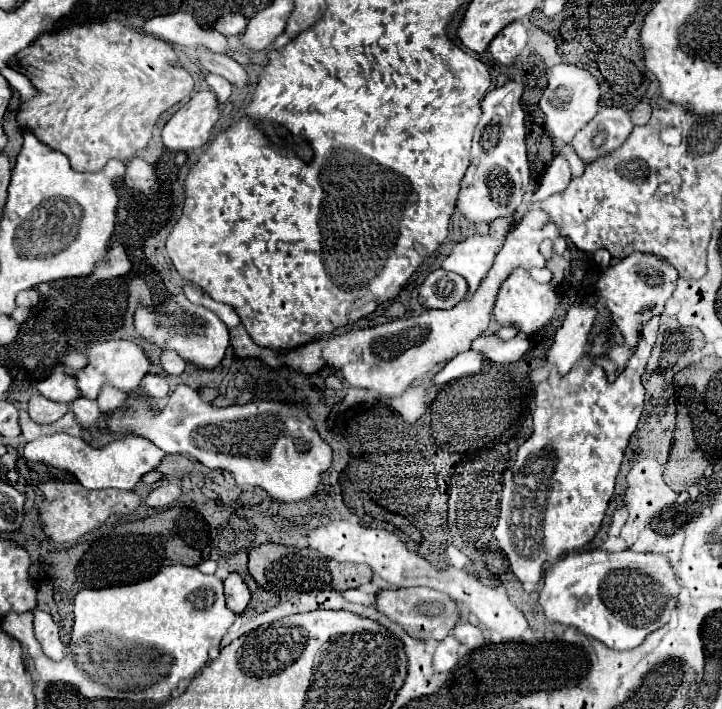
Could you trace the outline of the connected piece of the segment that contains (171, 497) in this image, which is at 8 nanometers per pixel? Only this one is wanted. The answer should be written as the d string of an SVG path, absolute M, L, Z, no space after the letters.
M168 484L168 486L158 486L158 488L154 488L148 496L146 496L146 500L144 500L144 504L146 506L150 506L150 508L158 508L158 506L170 506L172 502L176 502L176 498L180 496L180 488L176 486L176 484Z

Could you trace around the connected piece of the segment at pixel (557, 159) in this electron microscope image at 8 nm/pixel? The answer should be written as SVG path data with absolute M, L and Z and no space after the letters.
M554 154L554 160L550 162L550 166L548 166L546 174L544 174L544 180L540 184L540 200L564 190L568 186L570 178L572 178L572 174L570 174L568 162L562 156Z

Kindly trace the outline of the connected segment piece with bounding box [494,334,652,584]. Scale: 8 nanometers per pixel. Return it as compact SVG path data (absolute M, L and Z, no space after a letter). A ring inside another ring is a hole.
M640 334L634 356L614 382L594 362L596 356L584 354L566 376L552 366L548 380L538 384L534 432L518 448L512 488L507 484L511 480L503 481L501 513L494 528L494 538L522 582L536 584L546 562L558 560L566 550L583 549L598 532L614 494L624 450L644 410L640 378L650 352L652 346ZM535 506L540 506L538 514Z

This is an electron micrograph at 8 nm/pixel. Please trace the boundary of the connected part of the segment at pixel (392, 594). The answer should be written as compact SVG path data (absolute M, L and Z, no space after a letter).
M396 588L396 590L378 590L374 608L388 616L392 622L400 624L412 638L428 638L428 630L432 630L432 638L442 640L450 634L458 620L456 604L442 592L432 588Z

